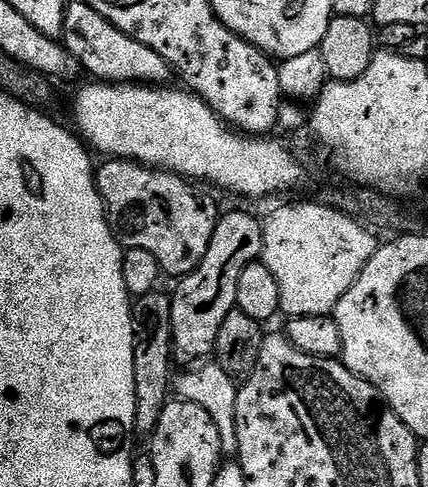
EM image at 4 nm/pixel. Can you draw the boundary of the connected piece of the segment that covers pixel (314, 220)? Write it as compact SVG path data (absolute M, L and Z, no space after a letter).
M321 202L290 203L287 207L278 207L270 216L262 219L262 253L260 261L276 277L276 285L280 289L281 314L290 319L296 317L316 317L328 315L334 307L352 289L356 277L368 265L374 252L380 246L371 231L360 226L354 219L349 219L331 207L323 207Z

